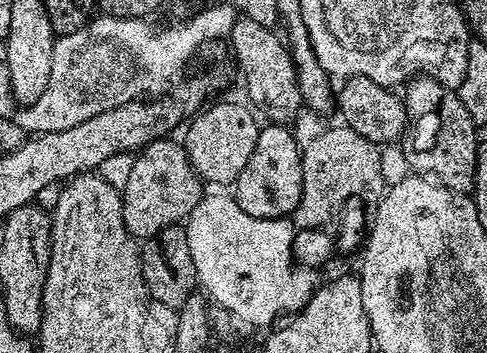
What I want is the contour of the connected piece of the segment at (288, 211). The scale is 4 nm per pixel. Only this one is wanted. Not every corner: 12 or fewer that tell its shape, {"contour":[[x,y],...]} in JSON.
{"contour":[[268,123],[234,198],[260,220],[295,214],[301,142]]}

